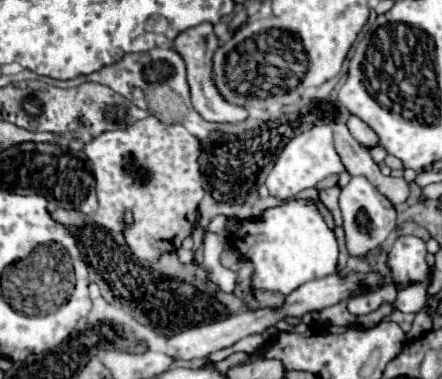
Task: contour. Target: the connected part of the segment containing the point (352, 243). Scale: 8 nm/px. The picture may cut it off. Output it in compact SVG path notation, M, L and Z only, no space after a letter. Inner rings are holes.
M351 177L349 185L341 189L339 207L343 213L343 231L345 231L347 251L351 257L365 257L369 251L377 249L389 237L389 233L397 227L395 209L385 209L381 205L377 191L371 187L371 183L365 177Z

